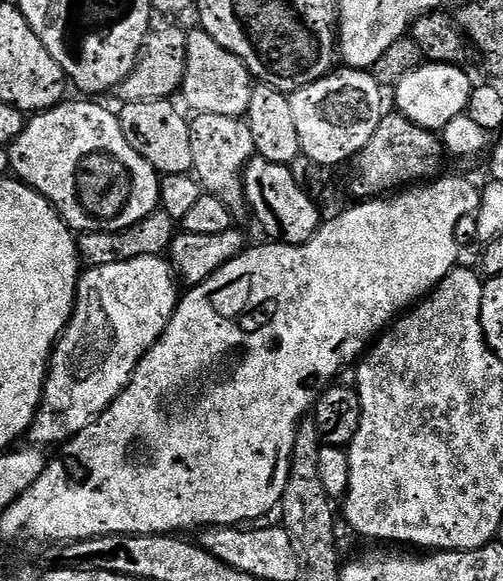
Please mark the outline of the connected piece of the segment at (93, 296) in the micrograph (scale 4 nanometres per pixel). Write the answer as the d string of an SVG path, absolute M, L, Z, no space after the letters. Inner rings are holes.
M165 256L141 257L109 267L87 268L78 278L78 293L74 296L74 311L70 314L70 321L50 352L42 403L29 427L29 440L34 440L31 442L38 447L58 447L91 425L126 390L144 355L164 335L172 315L178 310L179 300L180 285Z

